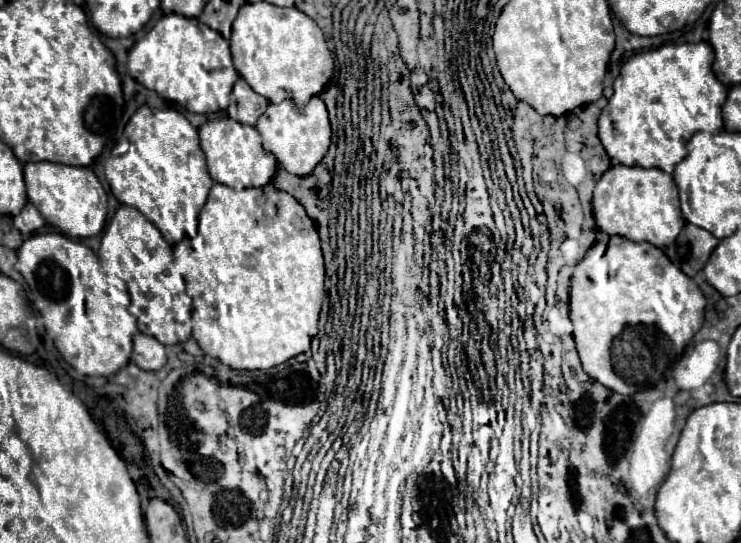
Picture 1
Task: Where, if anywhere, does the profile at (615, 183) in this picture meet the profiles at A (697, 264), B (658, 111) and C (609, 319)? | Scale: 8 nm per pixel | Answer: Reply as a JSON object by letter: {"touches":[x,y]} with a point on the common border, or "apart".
{"A":{"touches":[680,232]},"B":{"touches":[627,165]},"C":{"touches":[638,242]}}

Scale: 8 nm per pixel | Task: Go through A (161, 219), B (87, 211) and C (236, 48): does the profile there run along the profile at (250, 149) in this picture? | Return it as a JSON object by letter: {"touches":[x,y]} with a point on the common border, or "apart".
{"A":{"touches":[204,156]},"B":"apart","C":"apart"}

